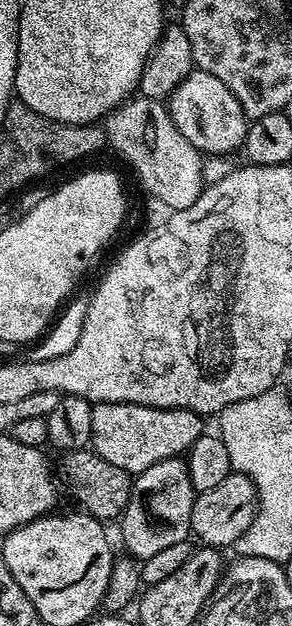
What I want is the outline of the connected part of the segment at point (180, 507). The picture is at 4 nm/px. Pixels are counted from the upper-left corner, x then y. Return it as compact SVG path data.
M182 458L162 459L138 472L131 485L131 496L123 510L123 543L136 560L157 558L163 550L178 542L188 542L191 514L197 492L190 480L190 469Z

